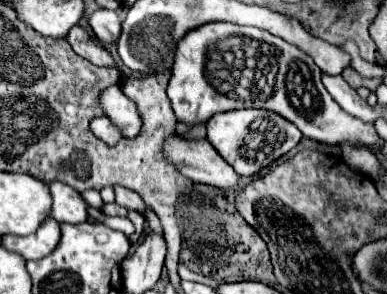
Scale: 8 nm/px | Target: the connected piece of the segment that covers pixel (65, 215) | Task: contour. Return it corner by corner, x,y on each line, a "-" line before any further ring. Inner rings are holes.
60,181
48,183
50,195
52,195
52,207
50,207
50,217
56,219
58,223
84,223
88,217
86,211
86,201
82,199
80,193
76,193
72,187

